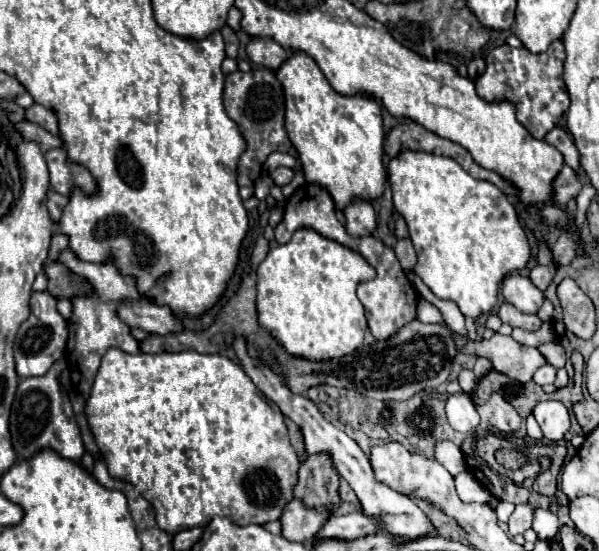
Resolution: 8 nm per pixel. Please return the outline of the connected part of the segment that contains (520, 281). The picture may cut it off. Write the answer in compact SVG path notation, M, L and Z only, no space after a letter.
M510 274L504 278L502 296L524 314L536 314L544 302L544 294L530 282L530 278L520 274Z

